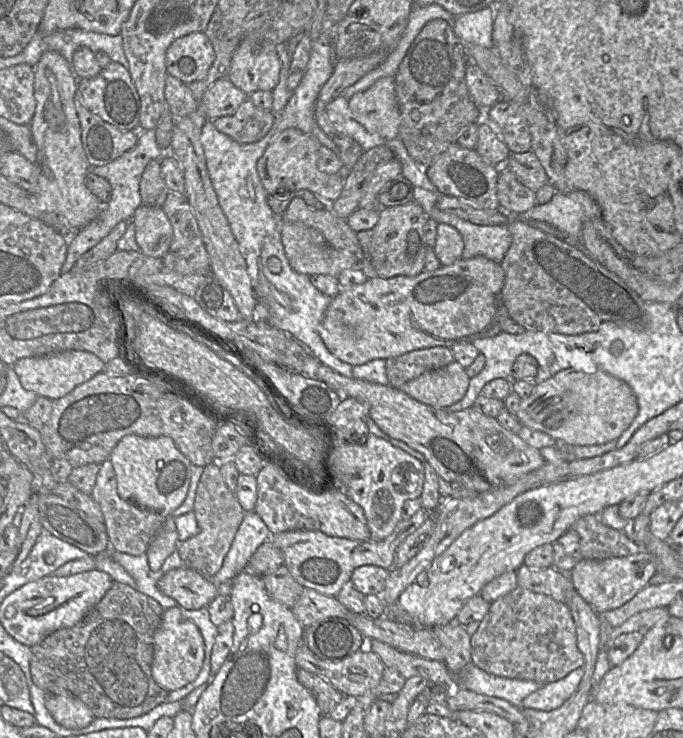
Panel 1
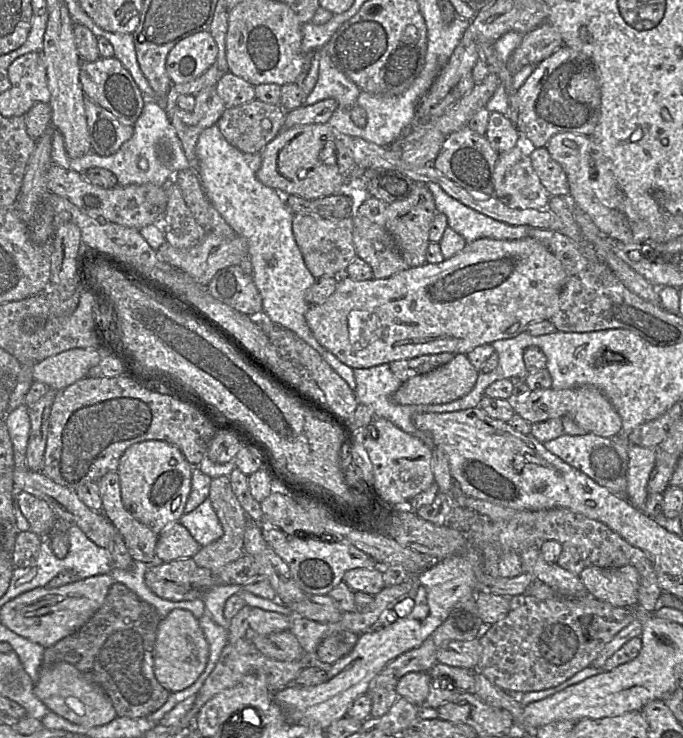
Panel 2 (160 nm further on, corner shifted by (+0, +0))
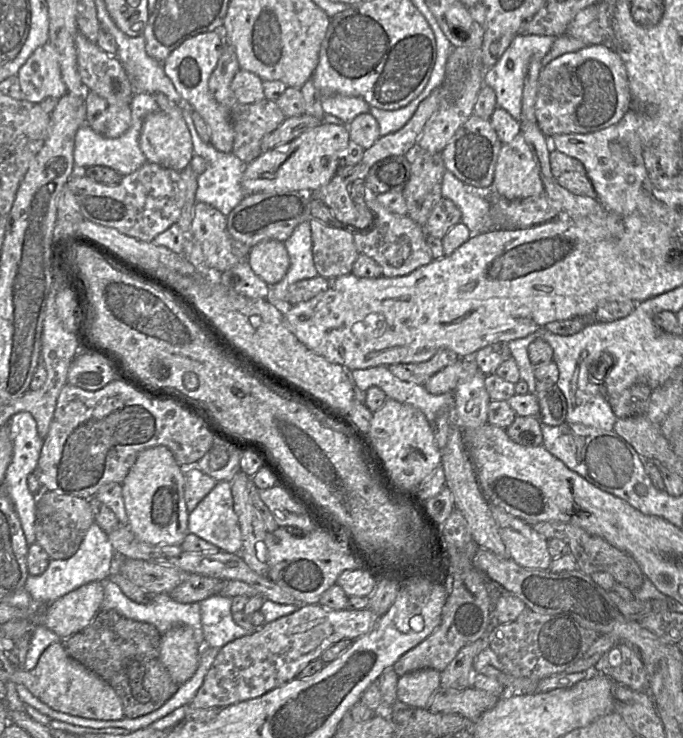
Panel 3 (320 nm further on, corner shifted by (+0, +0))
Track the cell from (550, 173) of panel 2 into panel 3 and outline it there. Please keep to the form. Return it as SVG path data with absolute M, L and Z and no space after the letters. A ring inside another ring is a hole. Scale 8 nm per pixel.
M558 150L550 151L551 172L557 182L575 195L597 198L583 164Z

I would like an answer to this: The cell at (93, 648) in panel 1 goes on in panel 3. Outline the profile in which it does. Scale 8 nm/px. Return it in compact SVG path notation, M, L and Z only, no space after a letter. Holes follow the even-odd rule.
M100 609L81 631L62 640L66 653L107 682L121 700L123 715L134 719L160 708L178 690L159 658L161 634L152 624Z

